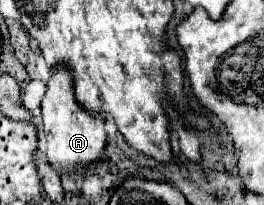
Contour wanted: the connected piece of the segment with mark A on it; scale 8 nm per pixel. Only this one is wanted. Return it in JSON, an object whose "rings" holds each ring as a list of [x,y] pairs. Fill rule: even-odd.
{"rings":[[[58,65],[50,71],[50,81],[42,99],[42,129],[44,129],[44,147],[46,157],[56,173],[78,171],[84,165],[98,161],[106,147],[106,129],[100,115],[92,115],[78,107],[74,99],[74,79],[66,65]]]}

